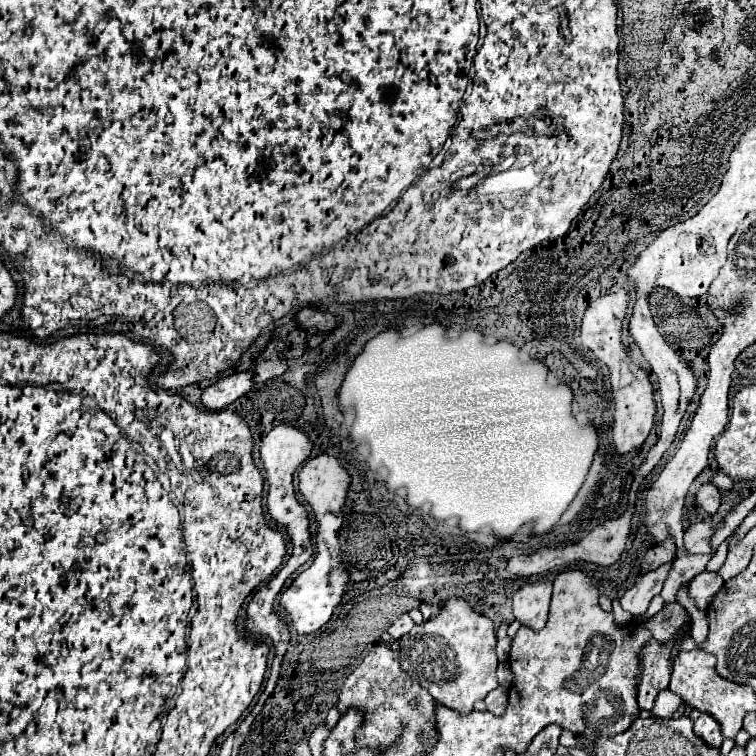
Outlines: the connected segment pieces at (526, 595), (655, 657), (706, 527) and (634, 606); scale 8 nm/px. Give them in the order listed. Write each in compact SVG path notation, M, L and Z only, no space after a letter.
M531 583L513 595L513 615L523 627L543 629L549 615L551 583Z
M653 639L641 651L643 673L641 673L641 683L639 683L639 707L645 711L651 711L659 691L669 687L669 675L671 675L669 655L671 655L673 645L675 641L667 645L659 645Z
M695 523L685 531L685 549L687 553L707 553L715 555L711 549L711 537L715 529L711 523Z
M671 563L659 567L659 569L651 571L651 573L641 575L637 579L637 583L629 591L625 591L625 595L621 597L621 601L619 601L621 607L625 611L629 611L631 615L645 613L647 607L649 607L649 601L661 591L663 581L665 581L665 577L667 577L669 571L671 571Z

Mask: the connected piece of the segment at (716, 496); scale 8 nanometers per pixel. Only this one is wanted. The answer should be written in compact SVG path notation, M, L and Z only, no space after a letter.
M703 485L697 493L697 503L707 513L715 515L719 511L719 505L721 505L721 491L715 485Z

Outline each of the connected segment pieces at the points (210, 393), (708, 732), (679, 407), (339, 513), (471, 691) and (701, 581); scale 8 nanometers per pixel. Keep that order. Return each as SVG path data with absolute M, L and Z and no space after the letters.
M251 371L233 373L213 385L209 385L207 389L203 389L203 405L207 409L219 411L219 409L225 409L227 405L231 405L235 399L249 393L251 389L253 389L253 373Z
M701 713L701 717L695 721L695 733L707 747L719 747L723 741L719 723L707 713Z
M637 297L637 303L635 303L635 309L633 309L633 317L629 321L629 333L633 335L635 343L641 347L645 359L651 363L651 369L653 373L657 375L657 381L659 381L659 389L661 389L661 401L663 401L663 423L661 423L661 435L659 435L659 441L657 445L647 453L647 459L645 463L641 465L639 473L635 475L635 487L639 487L643 483L643 479L655 469L655 465L661 461L663 453L671 447L675 435L677 435L677 429L679 429L679 423L691 403L691 399L695 397L695 391L697 391L697 377L693 375L693 371L689 369L687 361L667 343L667 339L657 331L657 325L655 325L655 319L653 319L653 311L651 311L651 303L649 299L643 299L643 297Z
M331 455L307 459L299 471L299 491L313 507L315 517L343 517L351 475Z
M449 599L437 617L415 625L413 631L399 641L399 657L403 669L427 687L437 703L467 715L473 711L473 703L485 699L489 691L497 687L497 637L493 621L473 613L463 599Z
M701 573L697 575L691 583L689 583L689 595L695 599L697 607L701 611L707 609L707 605L713 601L715 593L723 587L723 579L717 575L717 573Z

